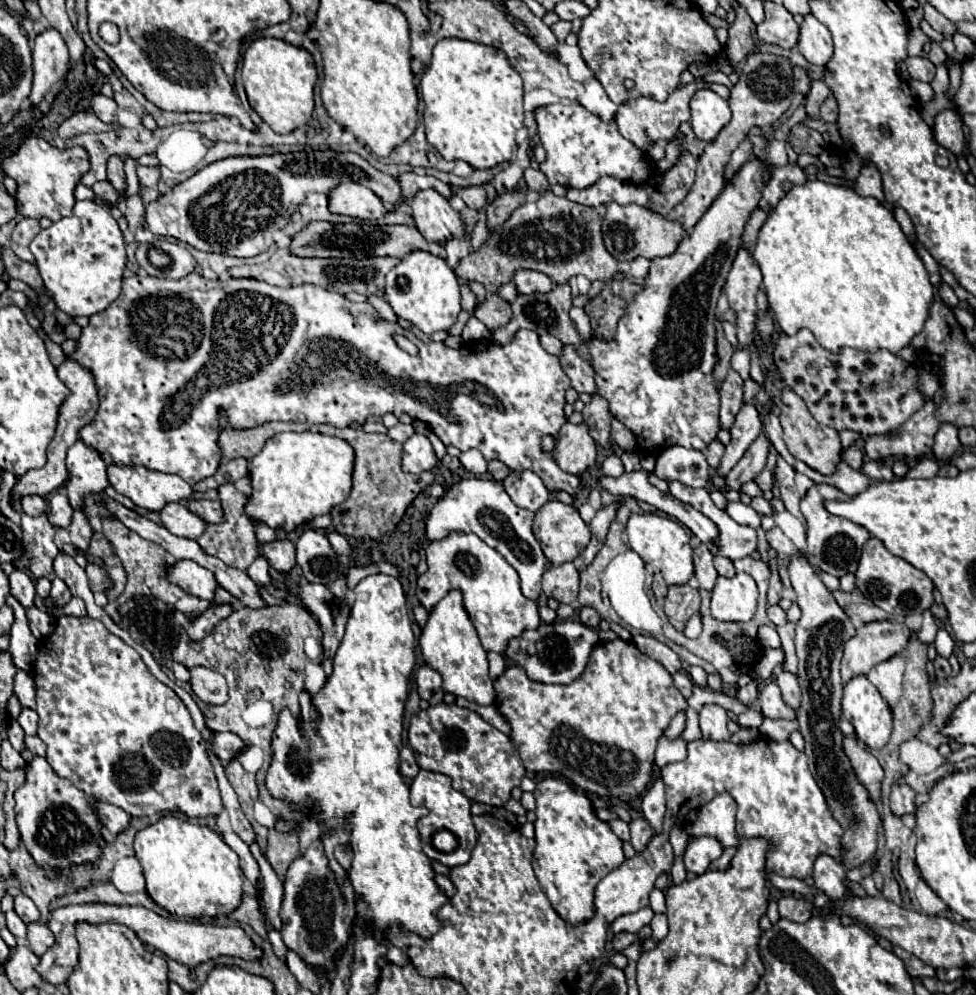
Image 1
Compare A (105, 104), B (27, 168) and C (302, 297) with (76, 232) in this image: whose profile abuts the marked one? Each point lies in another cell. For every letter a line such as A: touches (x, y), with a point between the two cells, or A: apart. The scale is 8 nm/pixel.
A: apart
B: touches (67, 216)
C: touches (111, 302)

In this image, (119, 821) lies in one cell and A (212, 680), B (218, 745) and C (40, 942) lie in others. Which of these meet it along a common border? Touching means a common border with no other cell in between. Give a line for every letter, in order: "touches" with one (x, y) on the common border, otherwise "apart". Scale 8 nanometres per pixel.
A: apart
B: apart
C: apart

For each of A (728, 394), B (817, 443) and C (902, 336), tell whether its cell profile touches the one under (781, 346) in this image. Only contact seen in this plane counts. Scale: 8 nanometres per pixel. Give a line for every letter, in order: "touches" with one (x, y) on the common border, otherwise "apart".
A: apart
B: touches (809, 410)
C: touches (837, 350)

